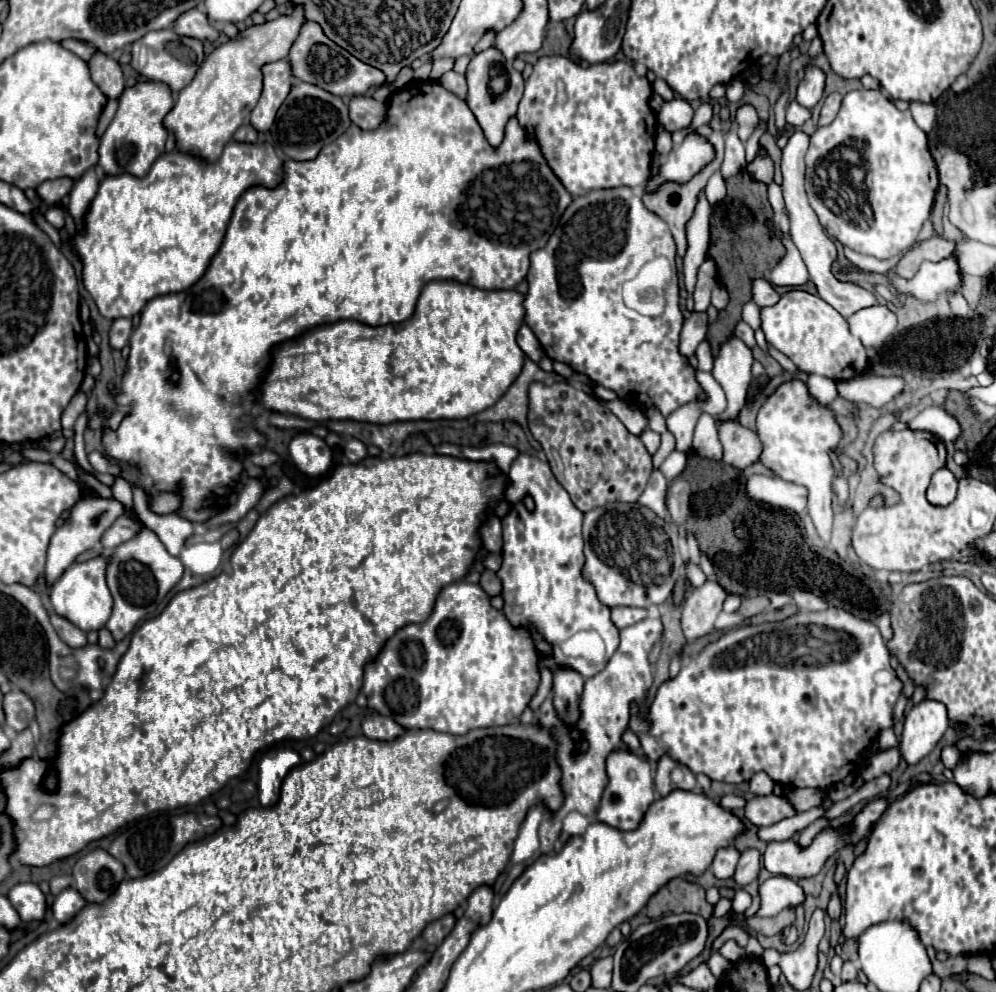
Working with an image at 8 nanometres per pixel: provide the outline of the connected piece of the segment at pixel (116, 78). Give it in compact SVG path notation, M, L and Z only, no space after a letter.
M96 52L92 56L92 60L88 62L88 66L90 66L92 80L98 84L98 88L102 88L102 92L106 92L108 98L118 100L122 96L124 84L126 84L120 64L116 60L112 60L110 56Z

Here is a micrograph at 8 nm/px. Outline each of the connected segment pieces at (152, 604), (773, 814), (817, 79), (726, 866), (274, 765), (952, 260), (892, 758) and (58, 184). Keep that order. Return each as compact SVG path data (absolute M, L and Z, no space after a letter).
M142 526L142 530L132 540L114 548L106 566L106 582L114 596L114 610L110 620L106 622L106 628L112 632L116 642L128 636L142 620L146 620L160 608L166 594L182 578L182 572L184 566L180 558L172 556L164 548L162 540L146 526Z
M756 796L744 806L744 820L754 826L770 826L786 816L794 816L794 808L782 796Z
M808 66L804 72L804 78L798 84L798 92L796 92L796 100L806 106L808 110L812 110L824 92L824 72L816 66Z
M732 844L726 846L726 848L720 848L714 856L712 866L710 866L714 876L716 878L732 878L736 864L738 864L738 858L740 858L740 852Z
M294 750L266 752L258 764L258 798L262 806L274 806L280 796L280 786L286 774L300 764Z
M952 254L938 262L922 262L918 272L910 280L898 276L896 268L886 270L884 274L898 294L912 296L926 304L934 302L938 296L944 296L958 286L960 268L956 256Z
M890 748L870 758L868 766L862 770L862 778L872 780L880 774L890 774L894 768L898 768L898 764L900 764L900 752L896 748Z
M62 176L62 178L58 178L58 180L46 180L46 182L42 182L36 192L38 192L38 196L40 196L46 204L52 206L52 204L56 204L60 198L64 198L66 194L70 194L72 186L74 186L74 180Z

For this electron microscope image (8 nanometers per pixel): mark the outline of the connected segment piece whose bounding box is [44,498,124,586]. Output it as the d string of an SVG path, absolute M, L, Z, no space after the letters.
M82 498L72 510L70 510L70 518L54 532L54 536L50 538L50 546L48 546L48 558L46 558L46 586L52 586L56 578L60 578L60 574L74 564L74 560L100 544L100 536L104 534L104 530L118 518L124 514L122 504L116 498Z

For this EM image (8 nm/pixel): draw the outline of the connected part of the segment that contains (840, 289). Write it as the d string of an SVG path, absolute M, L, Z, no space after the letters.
M796 130L790 138L788 144L782 148L782 176L784 176L784 184L782 184L782 192L784 192L784 202L786 202L786 210L790 214L790 236L796 244L796 248L802 254L802 260L810 272L810 280L816 284L818 296L828 302L836 312L840 312L844 318L852 316L854 312L862 310L862 308L870 308L874 304L880 304L876 294L858 288L852 282L842 282L836 278L834 274L834 262L836 262L836 248L832 244L832 240L824 234L822 224L818 222L816 212L812 210L812 206L808 204L806 198L806 190L804 190L804 154L808 150L808 142L810 136L804 130Z

